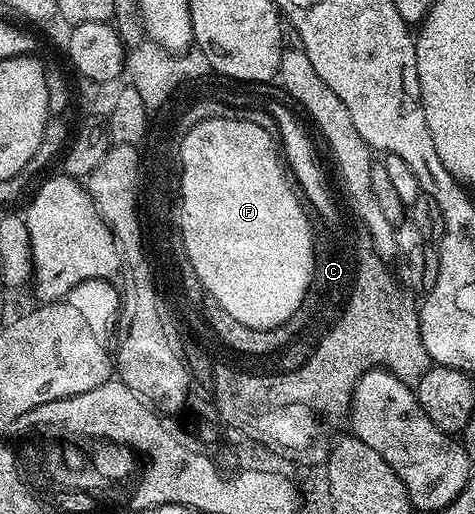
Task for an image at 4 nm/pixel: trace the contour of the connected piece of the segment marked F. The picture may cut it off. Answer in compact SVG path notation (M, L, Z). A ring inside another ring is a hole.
M225 120L197 123L195 127L181 137L179 142L181 143L178 143L177 149L181 153L181 161L186 164L187 170L185 207L182 208L180 231L183 235L184 250L192 263L193 270L197 273L198 279L206 290L206 294L212 297L214 304L225 307L225 310L233 315L233 319L237 319L237 323L245 323L245 327L272 329L278 325L284 325L297 312L299 305L297 295L303 294L305 271L310 270L310 246L303 225L303 215L307 209L302 213L297 212L295 196L291 193L293 185L285 172L285 165L281 160L281 153L277 144L269 139L269 135L261 127L257 127L254 123Z

